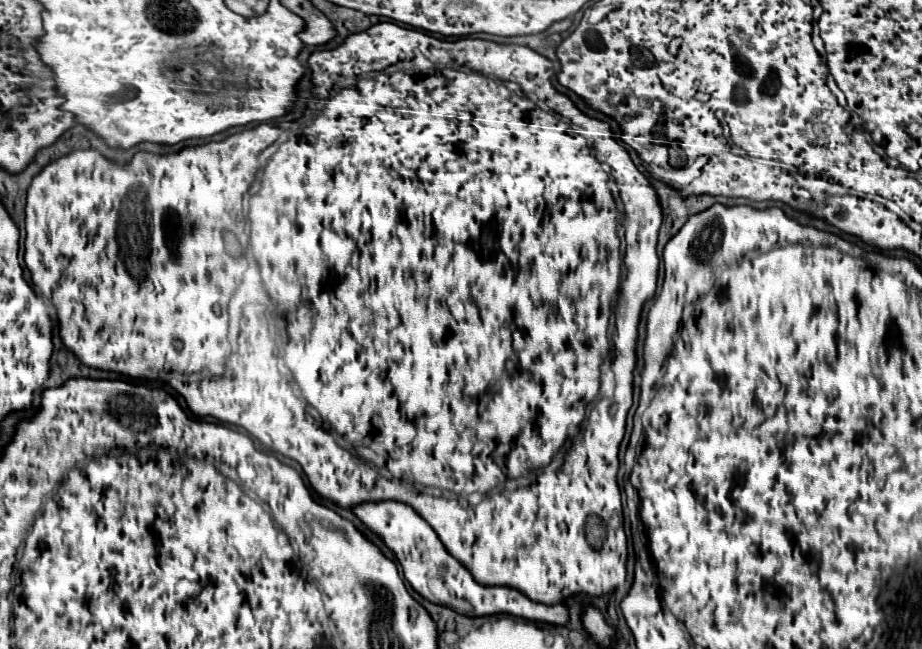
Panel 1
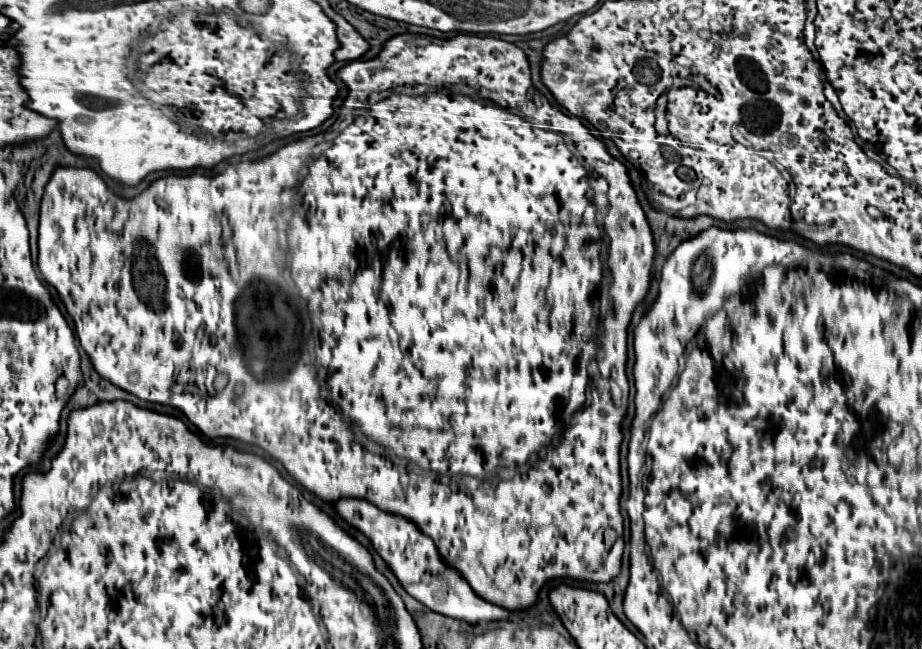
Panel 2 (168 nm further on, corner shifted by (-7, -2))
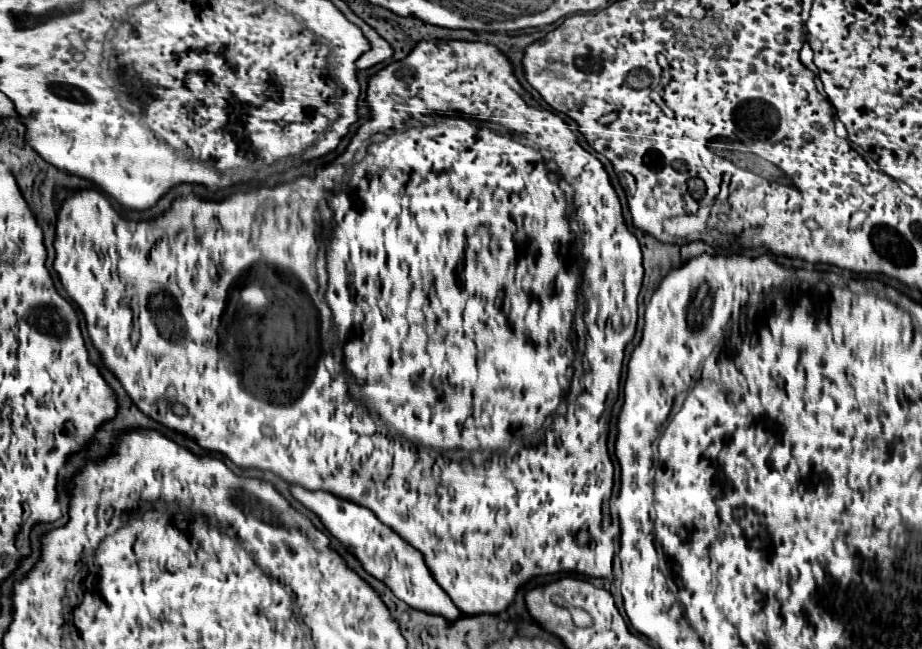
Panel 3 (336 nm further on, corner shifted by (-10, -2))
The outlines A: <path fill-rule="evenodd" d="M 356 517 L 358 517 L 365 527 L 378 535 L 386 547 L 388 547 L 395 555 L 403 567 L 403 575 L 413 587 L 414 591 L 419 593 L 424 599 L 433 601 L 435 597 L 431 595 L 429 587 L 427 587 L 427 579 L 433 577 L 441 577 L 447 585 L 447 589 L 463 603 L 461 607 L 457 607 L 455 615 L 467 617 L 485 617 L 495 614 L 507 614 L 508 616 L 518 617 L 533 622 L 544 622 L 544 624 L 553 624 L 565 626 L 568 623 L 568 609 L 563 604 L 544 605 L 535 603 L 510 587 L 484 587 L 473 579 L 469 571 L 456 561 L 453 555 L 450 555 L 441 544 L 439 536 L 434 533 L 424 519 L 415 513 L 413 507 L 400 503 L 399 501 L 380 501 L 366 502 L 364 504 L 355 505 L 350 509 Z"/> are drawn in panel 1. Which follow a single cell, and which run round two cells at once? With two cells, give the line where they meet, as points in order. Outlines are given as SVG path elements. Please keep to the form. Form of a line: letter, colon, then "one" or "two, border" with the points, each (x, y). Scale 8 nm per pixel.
A: one

